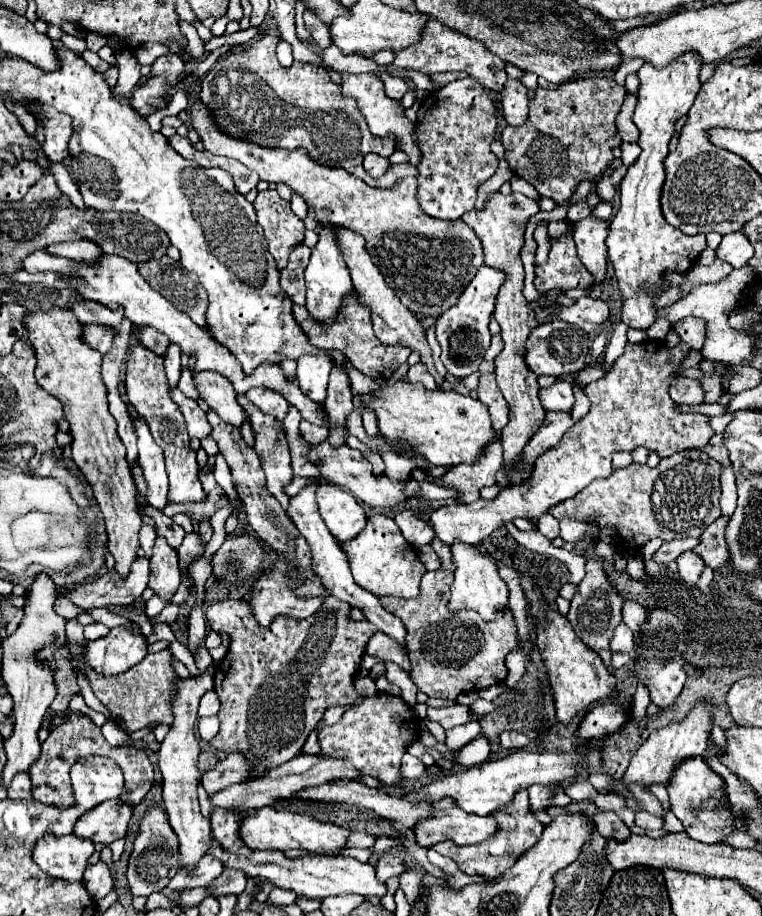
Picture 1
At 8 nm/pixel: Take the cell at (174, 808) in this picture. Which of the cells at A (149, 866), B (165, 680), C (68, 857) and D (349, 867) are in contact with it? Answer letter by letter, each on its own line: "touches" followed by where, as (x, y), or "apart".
A: touches (174, 832)
B: touches (170, 700)
C: apart
D: touches (209, 844)

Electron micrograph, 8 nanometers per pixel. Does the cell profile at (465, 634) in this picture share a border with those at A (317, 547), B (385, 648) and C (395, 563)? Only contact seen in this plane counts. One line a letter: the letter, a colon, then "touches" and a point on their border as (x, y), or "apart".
A: touches (400, 620)
B: touches (409, 661)
C: touches (403, 596)

